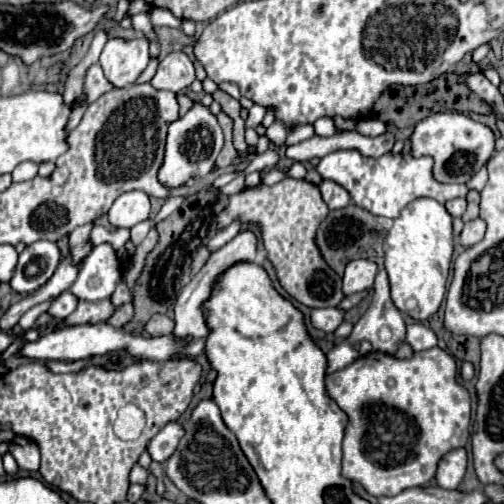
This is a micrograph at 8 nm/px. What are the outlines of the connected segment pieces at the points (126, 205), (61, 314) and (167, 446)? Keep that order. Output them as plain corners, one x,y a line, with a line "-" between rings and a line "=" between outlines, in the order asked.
131,190
131,192
121,194
113,202
107,216
109,216
111,226
115,226
115,228
131,228
137,222
147,220
149,212
151,212
149,196
145,192
141,192
141,190
=
63,292
49,308
49,314
53,318
67,318
71,312
75,312
75,304
79,304
79,298
73,292
=
169,422
167,426
163,426
155,438
151,438
151,442
147,444
147,452
151,456
153,462
165,462
173,450
177,448
179,440
183,436
183,428
177,422

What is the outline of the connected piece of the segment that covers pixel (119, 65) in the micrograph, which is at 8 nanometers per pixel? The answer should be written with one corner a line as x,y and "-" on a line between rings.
111,38
99,58
103,72
117,88
129,86
149,64
149,40
137,38

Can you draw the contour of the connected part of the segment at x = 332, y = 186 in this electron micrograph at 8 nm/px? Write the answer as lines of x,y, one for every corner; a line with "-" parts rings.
321,180
319,192
321,192
325,204
327,204
331,210
339,210
339,208
343,208
343,206
349,204
347,190
345,190
345,188
339,188
339,184
335,184
333,180

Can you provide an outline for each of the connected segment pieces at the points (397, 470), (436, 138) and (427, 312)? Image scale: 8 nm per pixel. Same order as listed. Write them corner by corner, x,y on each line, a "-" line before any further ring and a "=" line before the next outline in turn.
435,346
427,352
415,352
405,360
385,352
369,352
347,368
329,374
325,380
327,394
349,416
343,440
343,476
361,482
373,496
395,496
405,488
427,486
435,476
439,460
447,452
463,448
461,444
469,440
471,396
457,384
457,372
455,358
=
457,112
433,114
421,120
411,134
411,154
413,156
431,156
435,160
433,176
439,182
457,182
465,184
475,176
495,152
495,134
489,126
475,122
473,118
=
431,198
413,200
395,218
393,228
385,236
385,270
391,282
391,298
401,314
423,322
431,318
447,292
447,276
453,256
451,216
443,204

